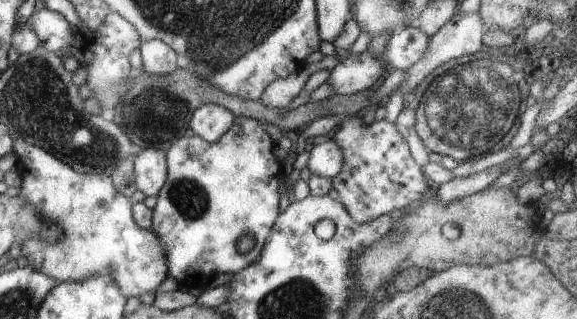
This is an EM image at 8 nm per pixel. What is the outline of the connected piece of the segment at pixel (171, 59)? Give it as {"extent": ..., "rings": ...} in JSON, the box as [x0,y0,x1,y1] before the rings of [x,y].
{"extent":[139,39,179,75],"rings":[[[151,39],[139,45],[141,52],[142,72],[156,75],[167,75],[177,68],[179,56],[163,41]]]}

